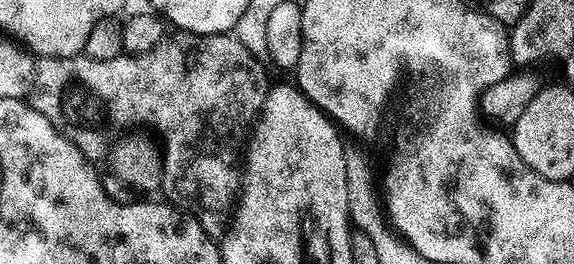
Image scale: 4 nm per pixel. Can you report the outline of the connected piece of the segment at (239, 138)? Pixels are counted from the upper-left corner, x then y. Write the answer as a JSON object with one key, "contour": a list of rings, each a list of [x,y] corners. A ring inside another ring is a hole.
{"contour":[[[178,30],[173,34],[167,35],[166,39],[161,40],[156,46],[152,46],[150,50],[139,56],[123,54],[116,58],[97,60],[85,54],[79,54],[77,56],[47,56],[39,59],[34,66],[34,86],[30,89],[28,103],[30,103],[37,112],[44,114],[44,118],[48,118],[48,122],[52,122],[52,126],[56,126],[56,130],[59,134],[71,140],[92,162],[98,162],[101,156],[103,159],[103,157],[109,153],[110,145],[114,143],[116,137],[119,134],[125,133],[127,130],[133,129],[130,128],[133,124],[152,124],[154,127],[158,128],[159,132],[162,134],[163,141],[161,140],[161,143],[164,145],[161,191],[163,193],[166,192],[165,199],[169,201],[169,203],[189,212],[191,216],[195,216],[200,222],[200,226],[204,226],[204,230],[208,235],[221,238],[225,236],[226,229],[230,226],[230,217],[234,215],[236,201],[242,187],[244,145],[247,143],[254,121],[257,120],[258,114],[264,106],[266,94],[272,87],[272,80],[266,77],[266,69],[268,69],[267,65],[257,61],[233,34],[205,36],[204,34]]]}

